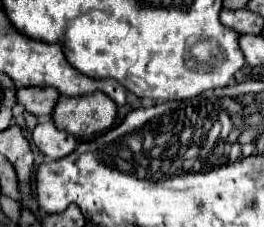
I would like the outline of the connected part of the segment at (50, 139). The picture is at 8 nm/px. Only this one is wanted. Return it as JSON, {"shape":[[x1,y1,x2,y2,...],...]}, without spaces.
{"shape":[[52,120,40,122,40,124,34,128,32,140,34,140,34,144,36,144,46,156,50,156,52,160,64,158,66,154,74,152,74,148,76,148,74,136,68,134,68,132,64,132,64,130,58,130]]}

